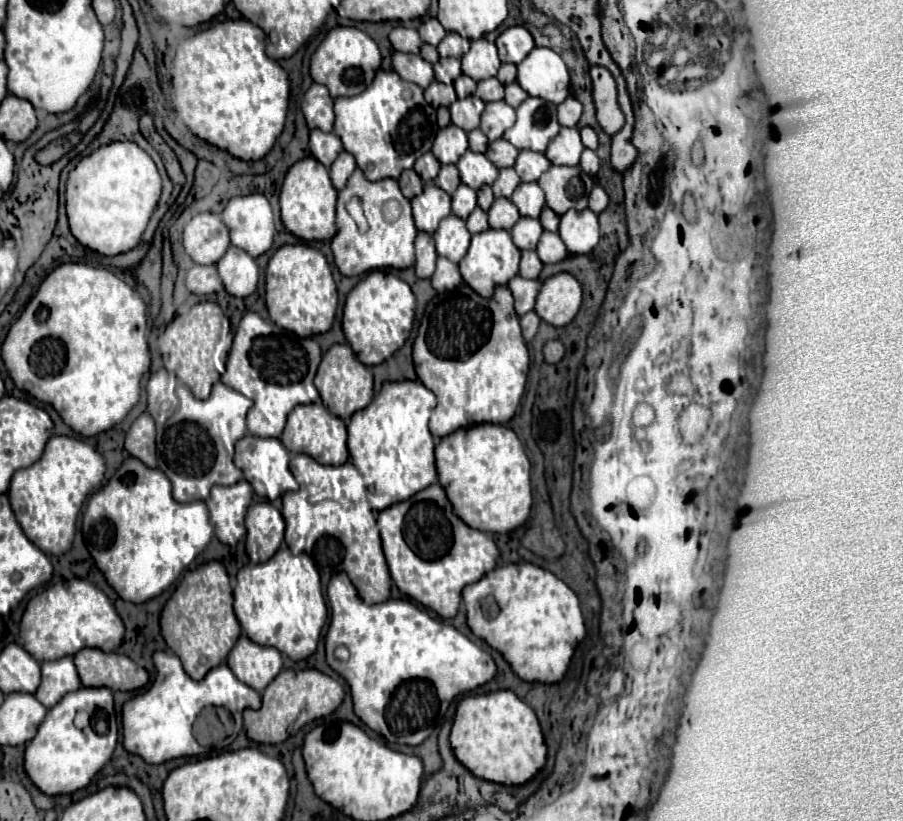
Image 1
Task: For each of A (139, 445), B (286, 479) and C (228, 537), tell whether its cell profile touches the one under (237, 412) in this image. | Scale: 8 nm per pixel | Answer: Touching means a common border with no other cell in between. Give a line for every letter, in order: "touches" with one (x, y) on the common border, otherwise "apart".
A: touches (156, 452)
B: touches (233, 456)
C: touches (222, 485)

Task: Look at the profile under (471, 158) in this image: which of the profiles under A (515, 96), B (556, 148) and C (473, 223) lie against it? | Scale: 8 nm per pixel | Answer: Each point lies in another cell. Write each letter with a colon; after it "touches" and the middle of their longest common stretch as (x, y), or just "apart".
A: apart
B: apart
C: apart

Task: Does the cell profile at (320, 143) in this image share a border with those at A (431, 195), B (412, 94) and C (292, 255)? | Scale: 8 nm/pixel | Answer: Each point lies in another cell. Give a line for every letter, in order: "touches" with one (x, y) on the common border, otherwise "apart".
A: apart
B: touches (339, 139)
C: apart

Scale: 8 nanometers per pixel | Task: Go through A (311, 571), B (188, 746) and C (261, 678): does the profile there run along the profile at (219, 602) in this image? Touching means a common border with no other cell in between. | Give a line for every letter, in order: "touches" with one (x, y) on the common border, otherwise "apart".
A: touches (234, 610)
B: touches (186, 671)
C: touches (232, 648)

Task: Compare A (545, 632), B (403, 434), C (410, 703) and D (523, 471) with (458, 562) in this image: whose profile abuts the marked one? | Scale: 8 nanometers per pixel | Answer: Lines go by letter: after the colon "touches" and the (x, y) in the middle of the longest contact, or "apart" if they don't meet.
A: touches (476, 581)
B: touches (403, 499)
C: touches (426, 609)
D: touches (457, 515)

